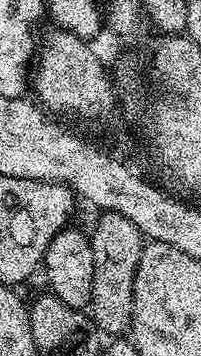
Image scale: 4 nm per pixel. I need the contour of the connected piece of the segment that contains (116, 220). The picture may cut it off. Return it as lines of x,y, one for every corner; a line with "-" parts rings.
109,210
98,215
95,227
89,230
91,247
93,248
93,292
89,303
89,313
95,319
95,325
107,336
123,336
131,329
131,321
135,319
135,272
145,245
145,239
137,224
127,220
115,210

